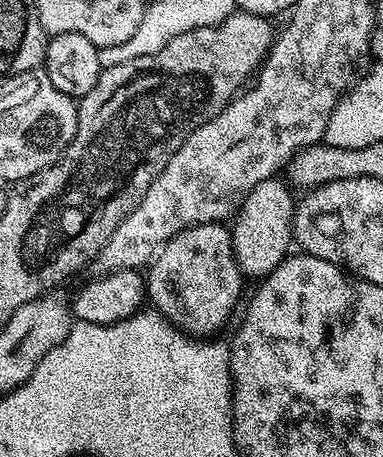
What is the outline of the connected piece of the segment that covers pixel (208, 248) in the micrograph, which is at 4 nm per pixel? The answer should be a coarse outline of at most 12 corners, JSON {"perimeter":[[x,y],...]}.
{"perimeter":[[224,223],[193,224],[147,268],[147,300],[189,338],[242,303]]}

